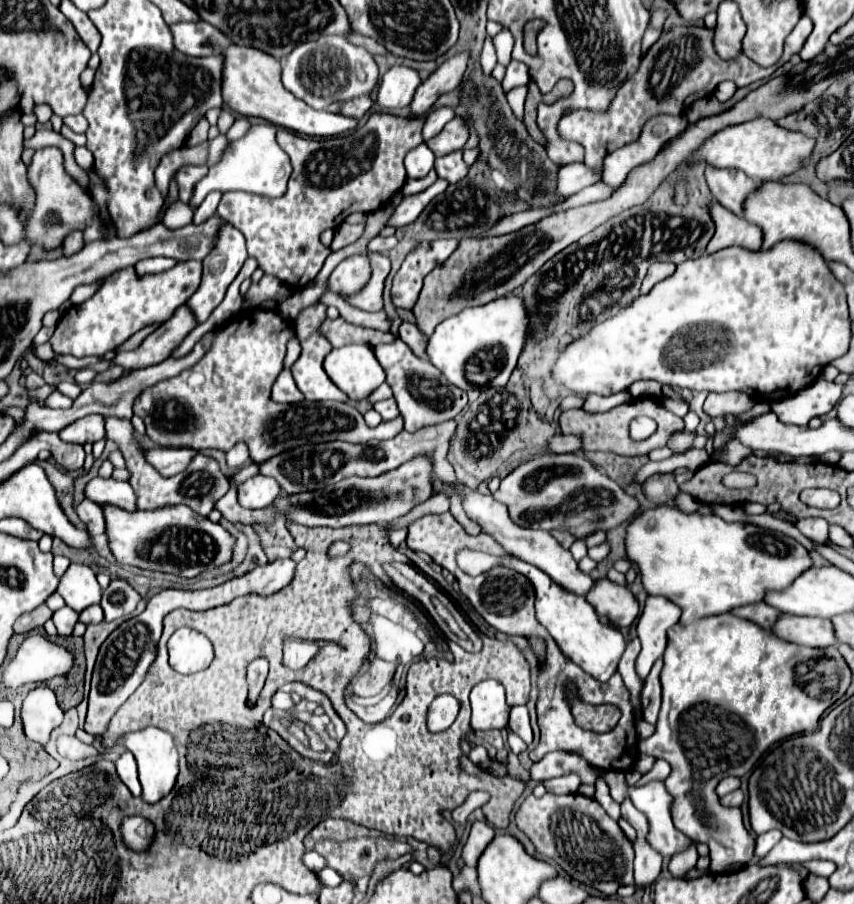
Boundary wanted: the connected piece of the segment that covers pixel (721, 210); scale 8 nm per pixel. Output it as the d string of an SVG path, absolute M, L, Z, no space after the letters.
M713 203L713 221L715 221L715 235L707 247L709 253L717 253L727 247L743 247L747 251L759 251L763 243L763 233L757 225L749 223L743 217L733 215L719 203Z

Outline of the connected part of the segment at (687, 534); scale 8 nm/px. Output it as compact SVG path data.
M657 507L643 511L627 527L627 555L639 567L643 587L649 595L663 595L681 607L681 623L689 625L693 619L729 613L737 607L761 603L769 591L785 591L799 575L813 567L809 551L793 537L777 531L761 529L751 523L727 523L717 515L683 513L671 507Z

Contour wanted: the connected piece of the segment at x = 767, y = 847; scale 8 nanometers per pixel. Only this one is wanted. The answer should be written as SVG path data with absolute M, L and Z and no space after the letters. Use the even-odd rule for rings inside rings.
M767 831L767 833L763 833L763 835L759 835L757 837L757 847L755 847L755 855L757 857L765 857L777 843L779 843L779 839L781 839L783 835L781 835L781 831Z

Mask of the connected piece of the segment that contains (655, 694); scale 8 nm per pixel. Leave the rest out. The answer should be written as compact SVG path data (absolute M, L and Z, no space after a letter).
M659 659L651 673L645 679L645 687L643 687L643 695L641 695L641 703L643 703L643 719L647 723L655 723L657 721L657 713L661 707L661 683L659 683L659 675L663 669L663 661Z

